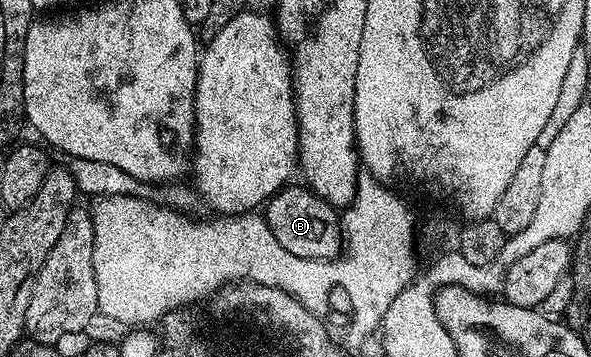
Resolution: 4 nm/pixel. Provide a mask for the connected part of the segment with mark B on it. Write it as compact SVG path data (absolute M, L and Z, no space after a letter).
M295 186L284 187L282 191L272 195L265 204L265 218L269 229L273 229L273 237L277 237L277 242L297 257L334 260L334 255L338 251L340 254L345 247L340 212L306 186Z

